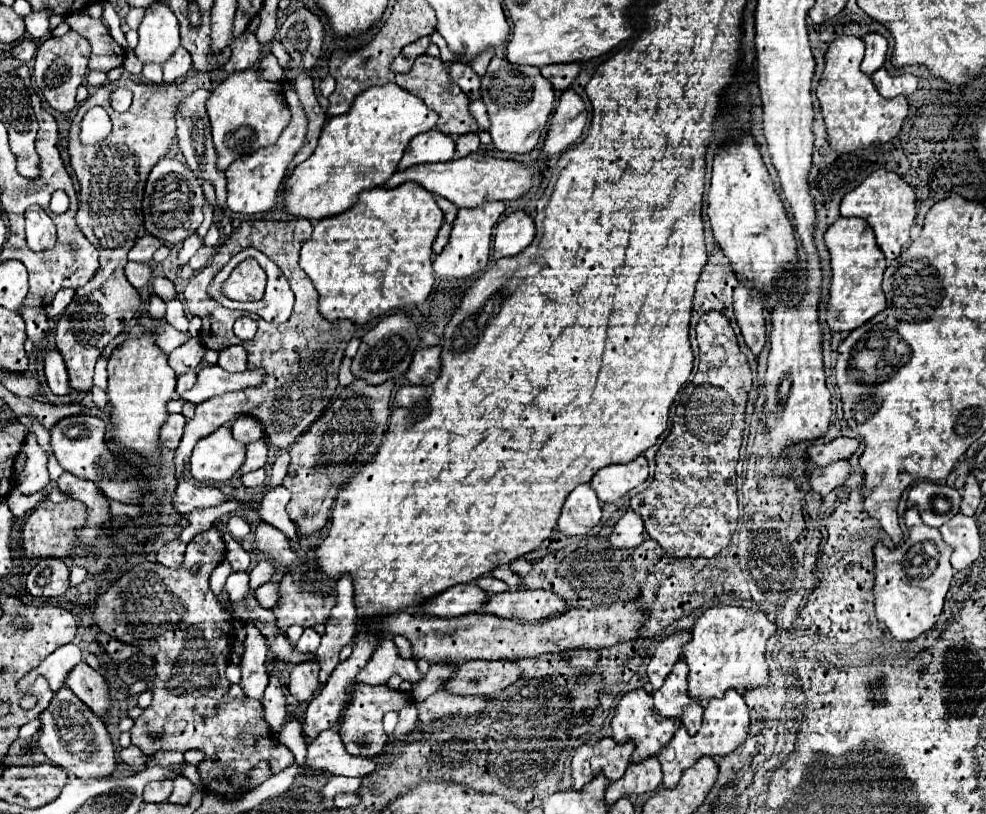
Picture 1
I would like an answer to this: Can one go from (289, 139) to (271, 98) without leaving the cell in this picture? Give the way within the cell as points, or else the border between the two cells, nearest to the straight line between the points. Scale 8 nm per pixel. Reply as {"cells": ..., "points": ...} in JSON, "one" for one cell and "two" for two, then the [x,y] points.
{"cells":"two","points":[[225,171],[238,158],[254,154],[261,147],[275,144],[284,128],[290,123],[291,114],[285,99],[285,93],[283,93],[283,83]]}

